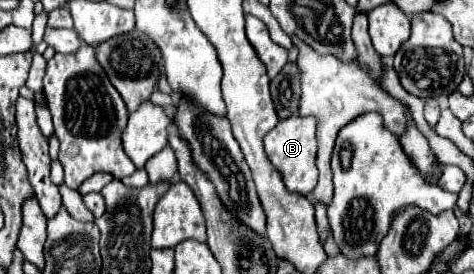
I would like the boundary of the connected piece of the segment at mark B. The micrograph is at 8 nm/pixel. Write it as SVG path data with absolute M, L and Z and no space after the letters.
M287 117L287 121L279 121L277 127L273 127L265 135L265 151L271 159L271 163L283 173L283 181L289 191L301 193L301 195L311 195L317 183L317 167L315 167L315 127L317 121L315 117Z

